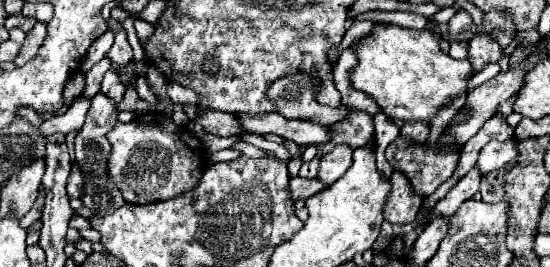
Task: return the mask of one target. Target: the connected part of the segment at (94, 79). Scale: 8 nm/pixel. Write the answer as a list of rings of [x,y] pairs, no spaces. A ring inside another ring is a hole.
[[[101,59],[97,65],[93,65],[85,75],[85,89],[83,89],[81,97],[87,97],[91,101],[101,91],[101,79],[107,71],[109,71],[109,63],[105,59]]]

